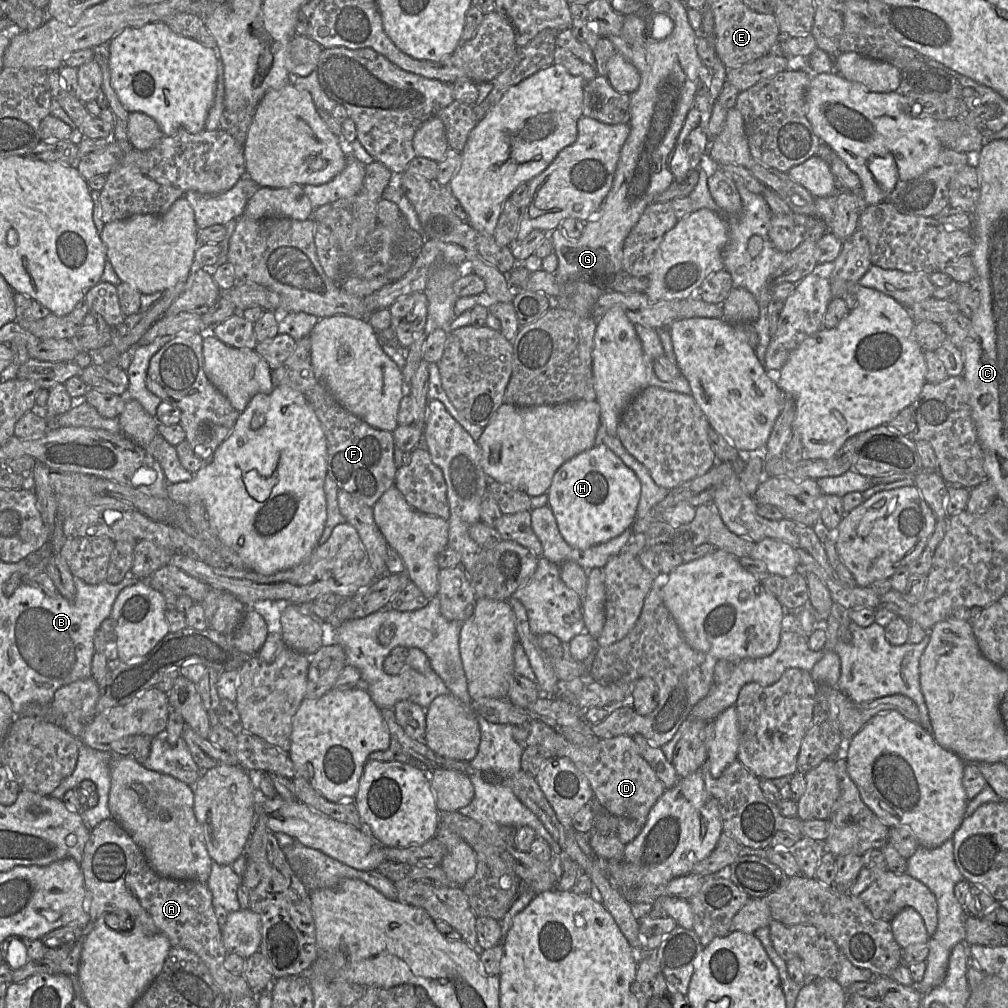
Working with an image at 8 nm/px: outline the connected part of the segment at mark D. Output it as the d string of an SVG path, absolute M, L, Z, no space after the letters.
M531 720L514 725L513 737L522 748L541 746L552 753L552 758L568 758L586 777L594 798L606 811L618 818L628 818L641 827L645 824L651 808L666 790L650 765L641 757L631 736L619 735L598 739L591 746L577 746L567 741L552 727Z

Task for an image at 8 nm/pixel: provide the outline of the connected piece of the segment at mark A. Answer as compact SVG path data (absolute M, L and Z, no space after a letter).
M113 818L103 820L92 829L80 866L86 888L83 906L90 916L91 923L103 917L104 925L109 927L104 918L107 912L118 914L122 920L130 915L134 920L135 930L142 930L147 935L163 933L169 939L172 947L181 947L195 953L206 965L226 999L256 995L243 975L231 973L224 966L227 951L214 911L212 893L206 883L196 880L177 880L158 875L149 865L138 843Z

